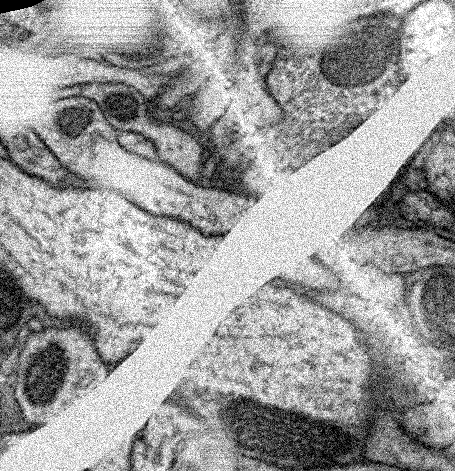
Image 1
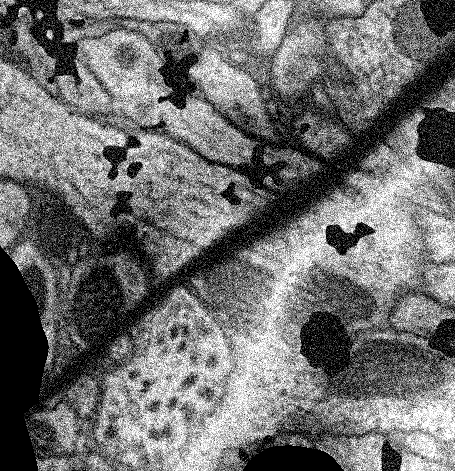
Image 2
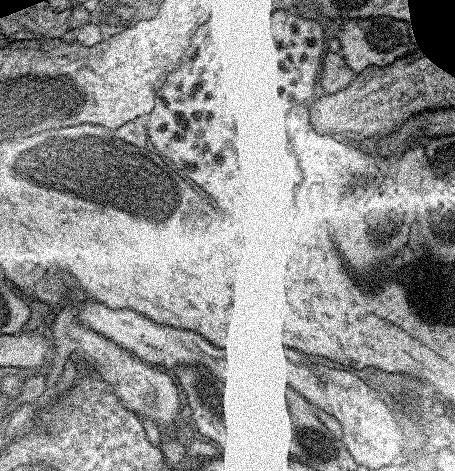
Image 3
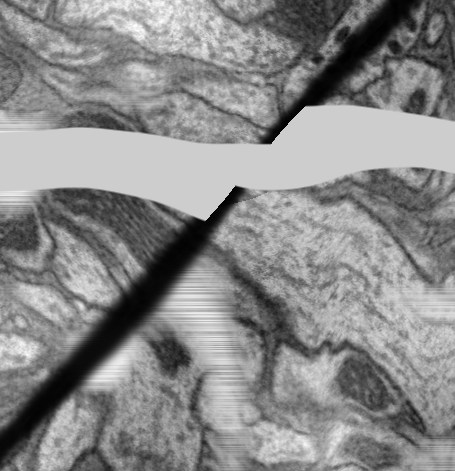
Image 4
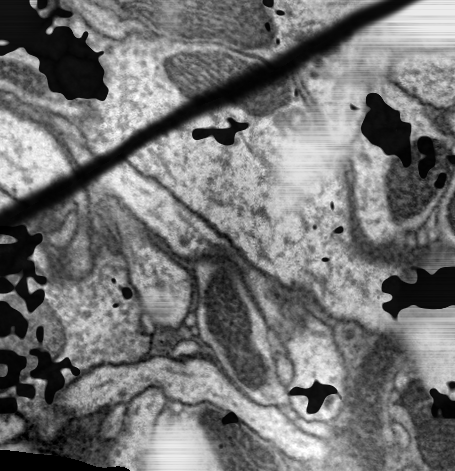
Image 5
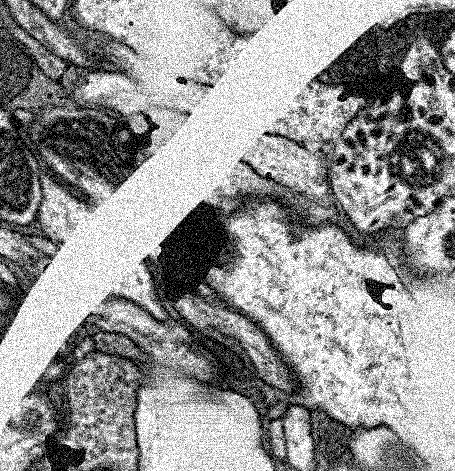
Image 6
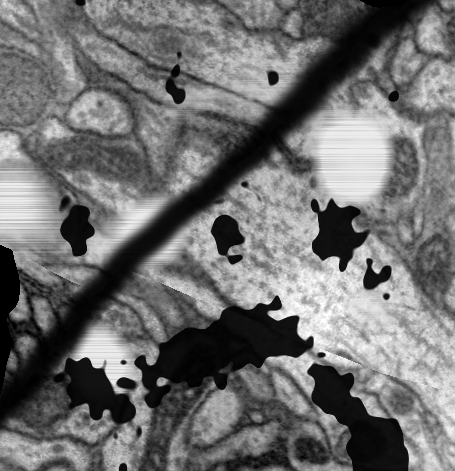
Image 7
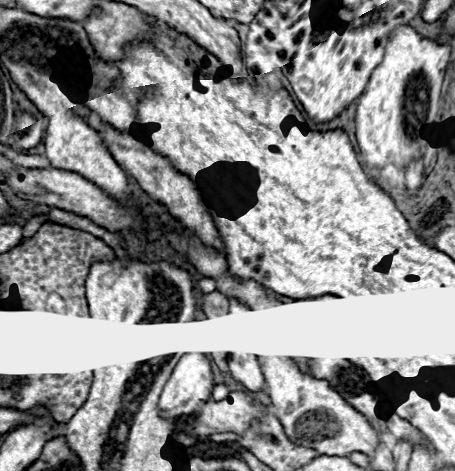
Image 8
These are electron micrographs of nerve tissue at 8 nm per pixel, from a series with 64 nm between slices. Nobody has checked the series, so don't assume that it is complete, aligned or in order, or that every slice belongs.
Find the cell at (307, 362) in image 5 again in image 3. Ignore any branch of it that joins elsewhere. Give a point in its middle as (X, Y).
(370, 433)

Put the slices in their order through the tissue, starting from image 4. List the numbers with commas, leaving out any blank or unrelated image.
4, 6, 8, 7, 1, 2, 3, 5

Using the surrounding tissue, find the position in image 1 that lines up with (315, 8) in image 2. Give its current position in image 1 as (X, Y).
(247, 51)

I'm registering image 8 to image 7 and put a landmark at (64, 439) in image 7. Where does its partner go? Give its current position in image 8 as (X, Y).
(29, 411)

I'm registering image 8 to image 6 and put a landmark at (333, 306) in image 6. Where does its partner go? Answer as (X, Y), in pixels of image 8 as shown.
(288, 192)

